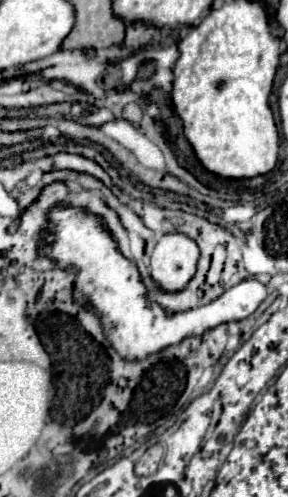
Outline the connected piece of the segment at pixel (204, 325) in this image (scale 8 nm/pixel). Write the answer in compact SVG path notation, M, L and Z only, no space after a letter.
M68 205L52 209L42 255L48 261L56 261L58 267L76 267L78 273L74 279L74 297L94 305L98 317L102 319L108 341L126 361L150 357L150 353L158 353L158 349L176 345L186 337L198 337L222 323L246 319L268 295L268 289L260 281L246 279L208 305L168 315L148 295L144 283L140 281L138 269L120 255L116 241L108 229L102 227L102 221Z

